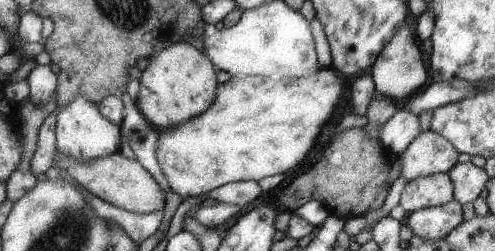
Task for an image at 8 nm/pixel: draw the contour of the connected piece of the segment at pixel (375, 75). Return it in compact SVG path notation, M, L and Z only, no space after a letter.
M402 24L398 28L398 32L394 34L394 38L390 40L385 46L385 50L378 56L377 63L372 67L371 72L375 89L388 96L391 99L399 100L401 98L408 97L408 94L416 88L420 88L428 74L426 74L426 66L424 66L424 60L422 60L422 52L418 48L418 42L414 38L414 32L412 32L412 26L410 24Z

